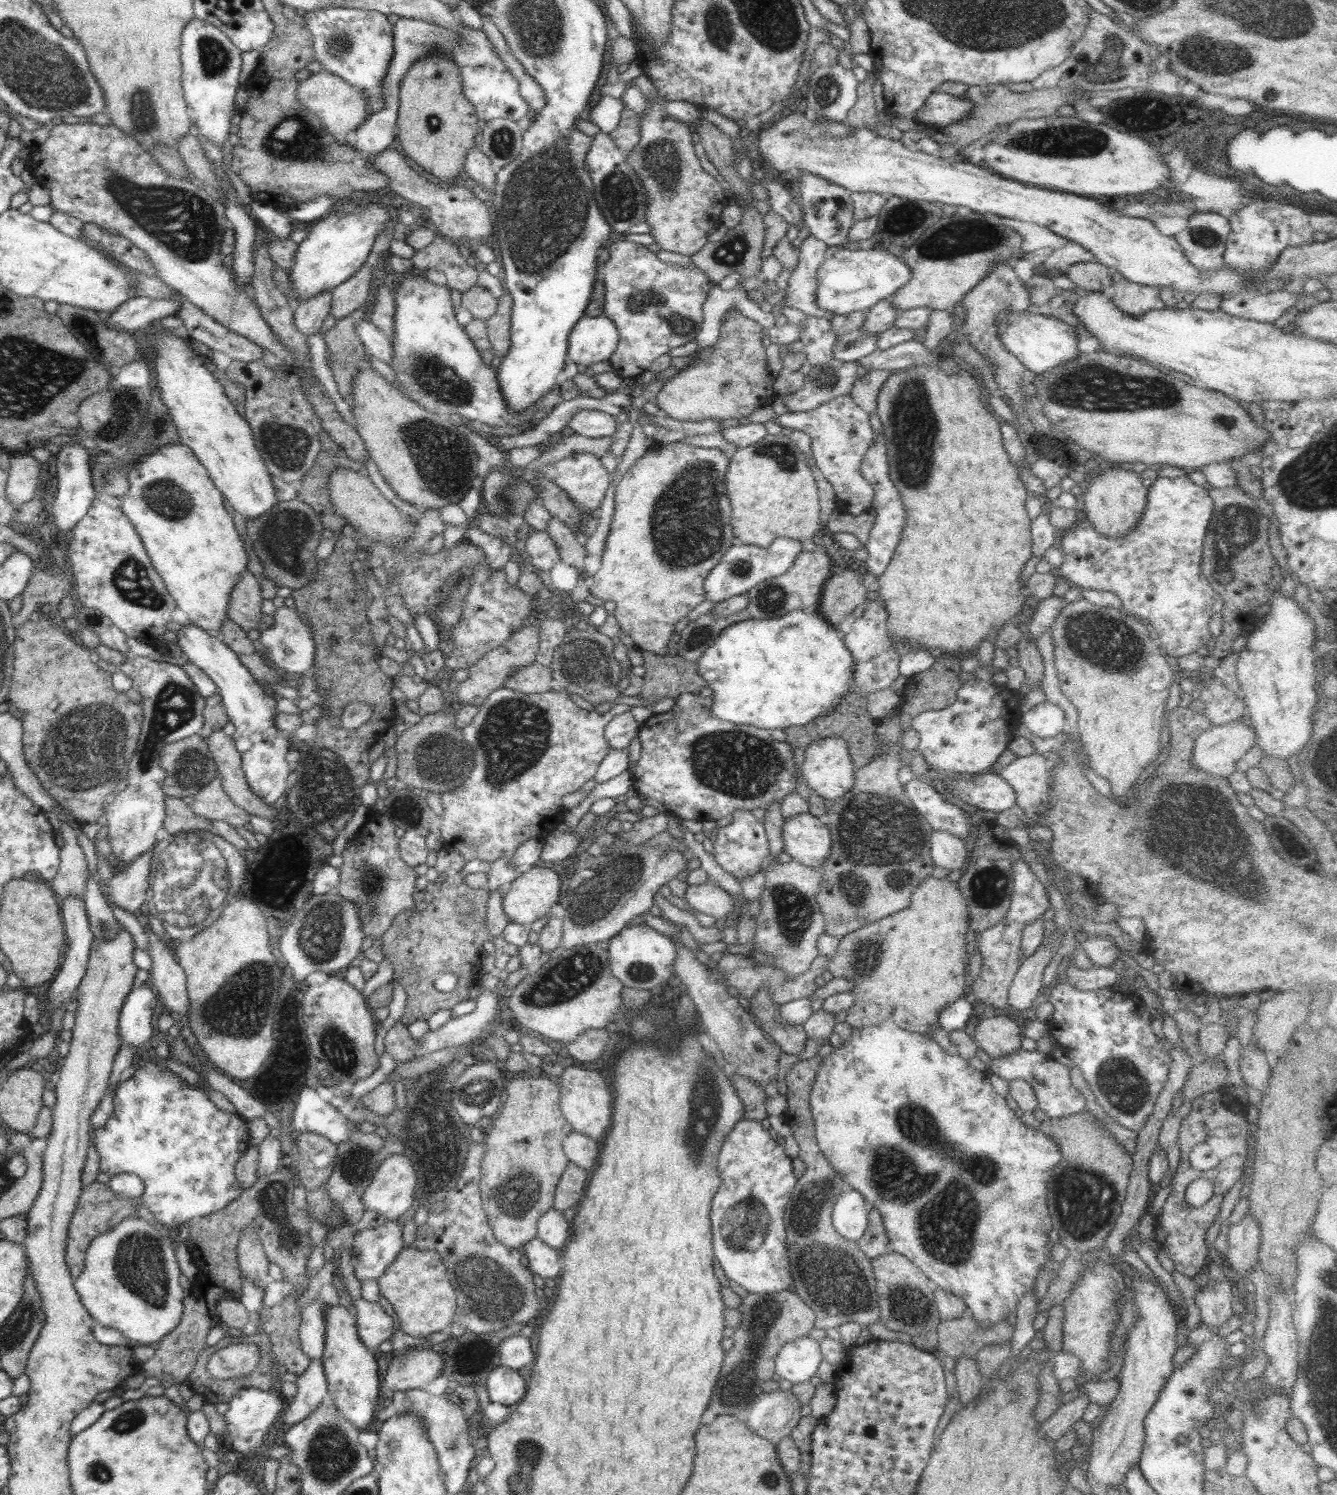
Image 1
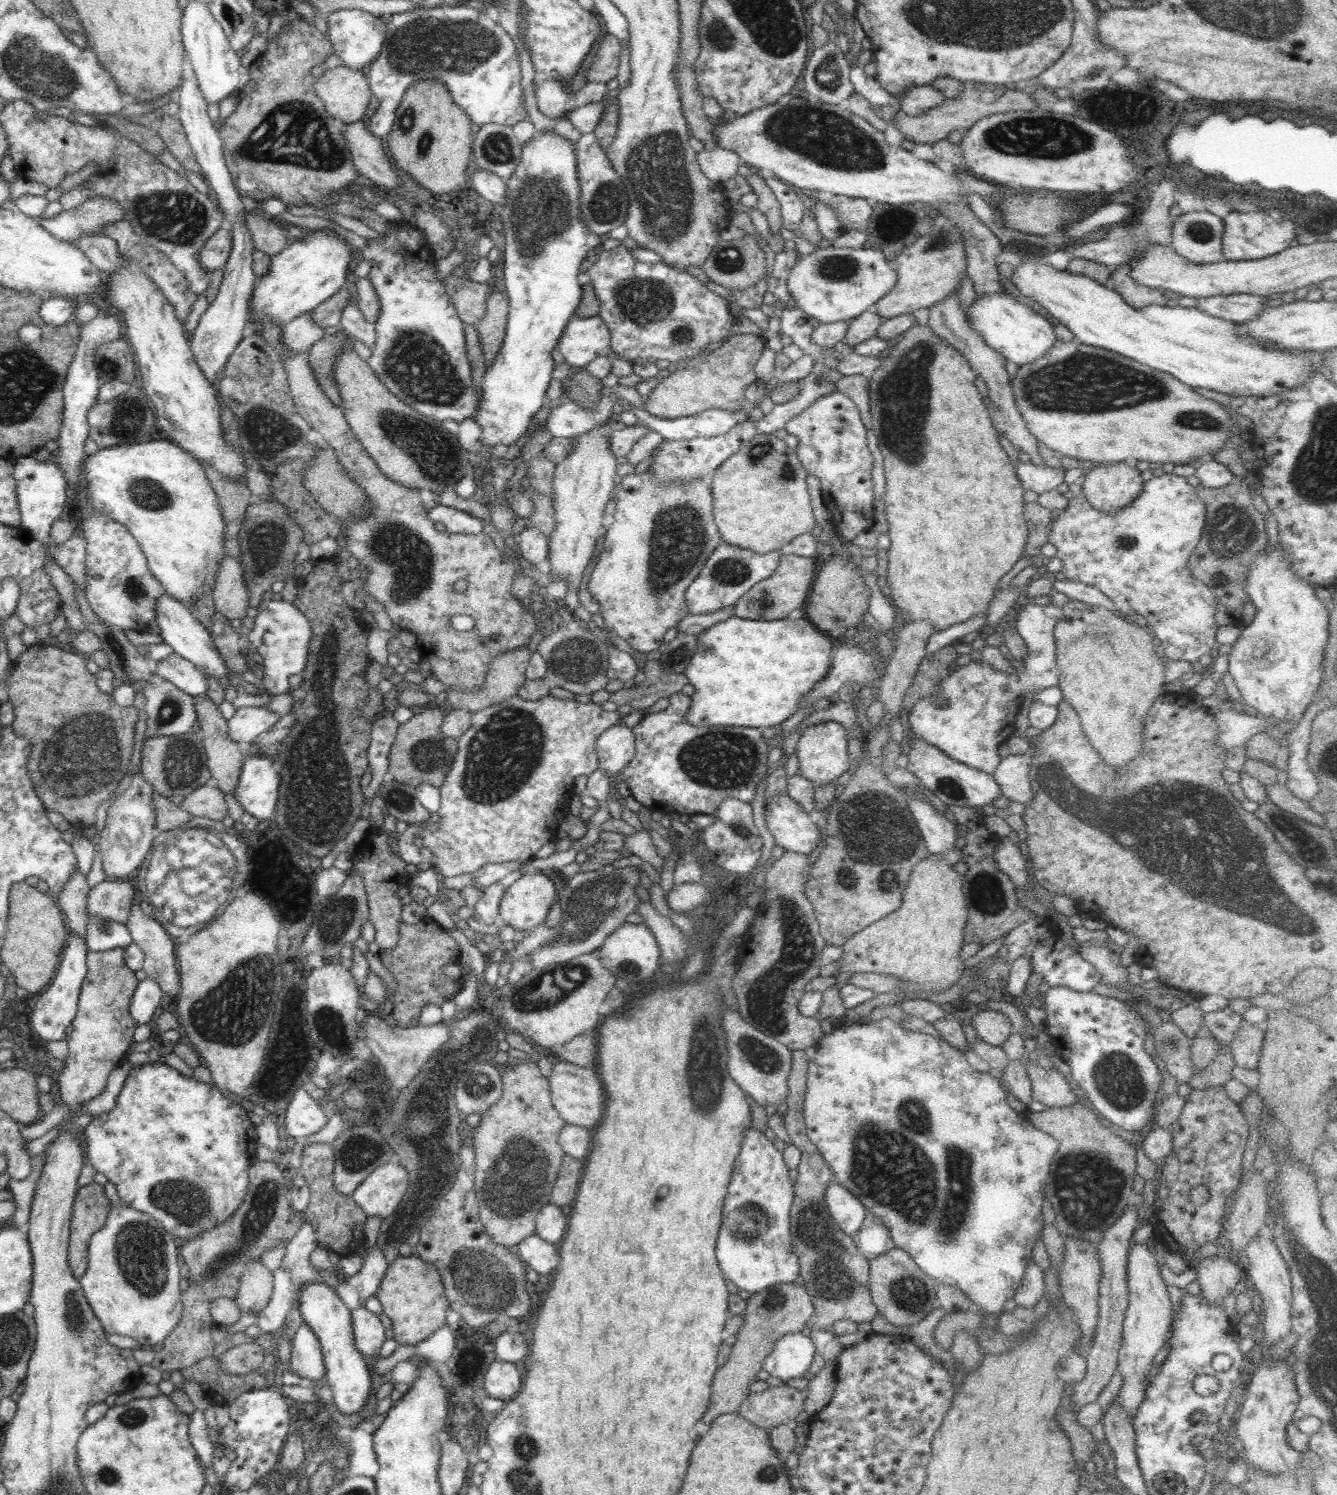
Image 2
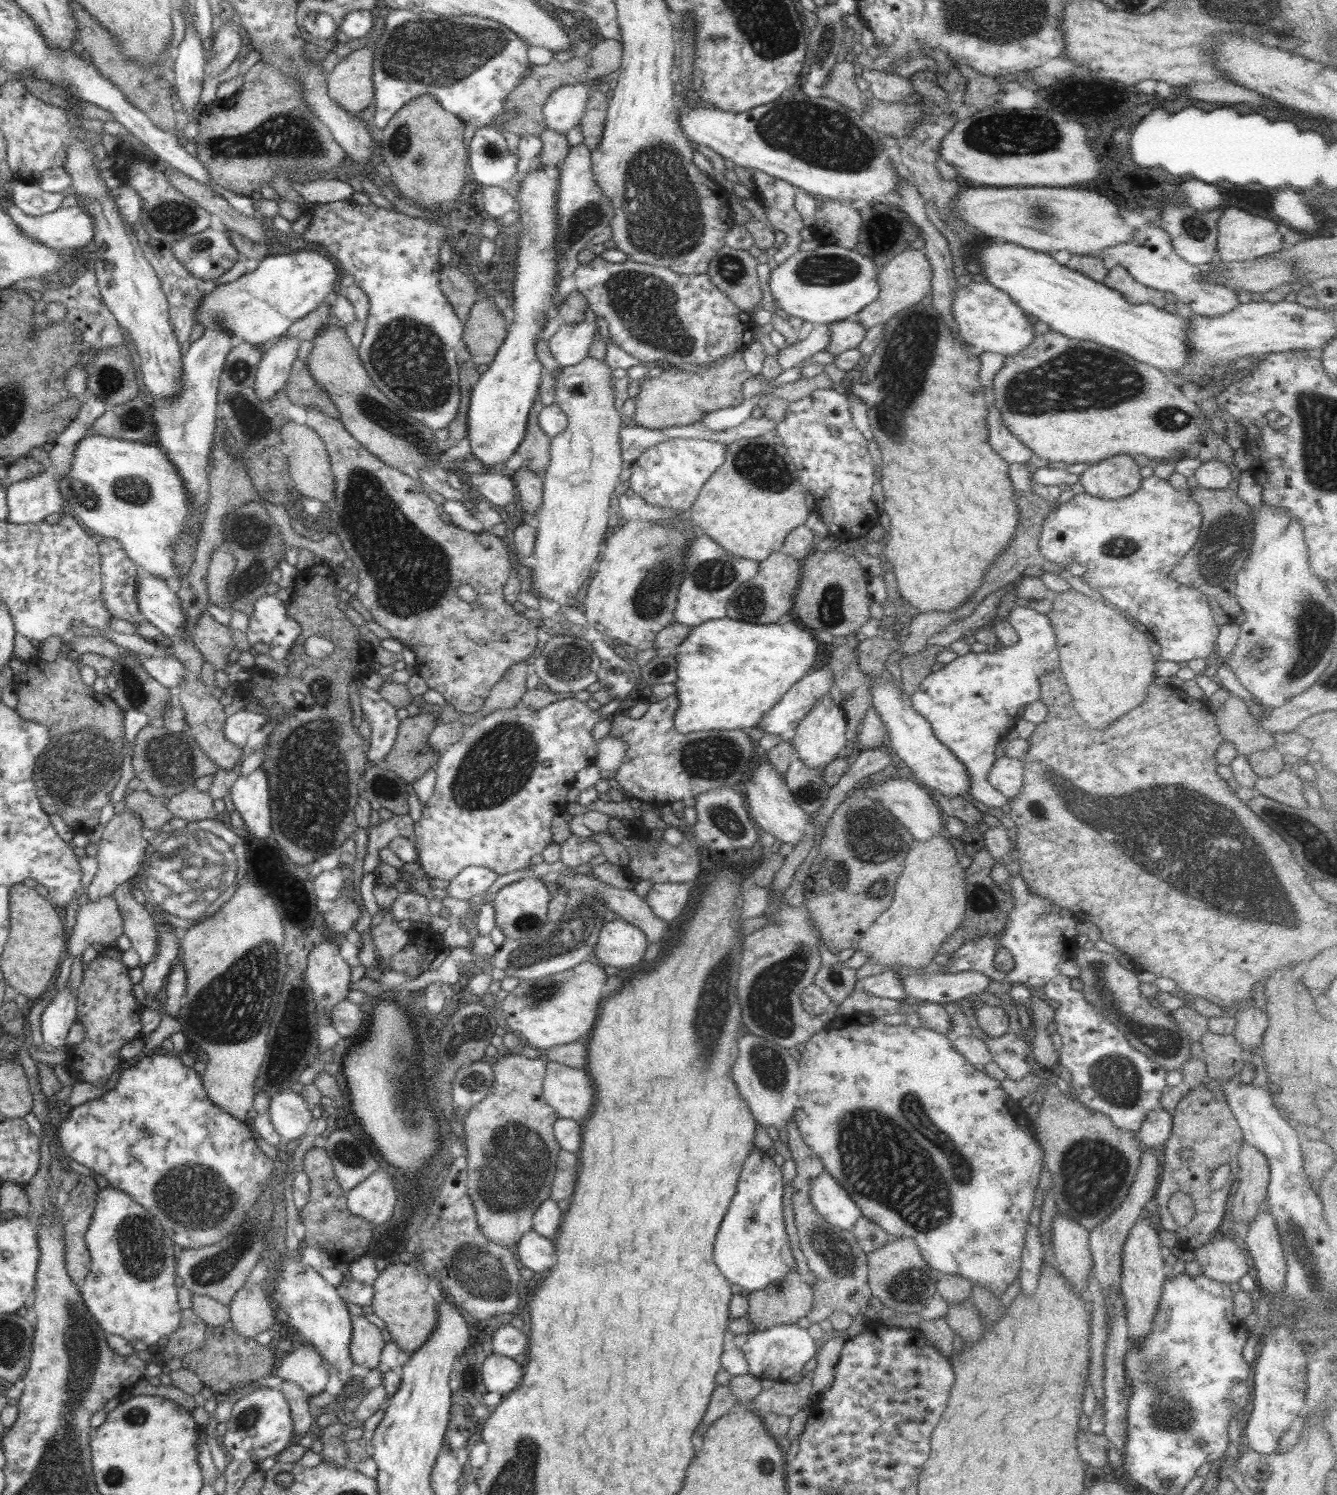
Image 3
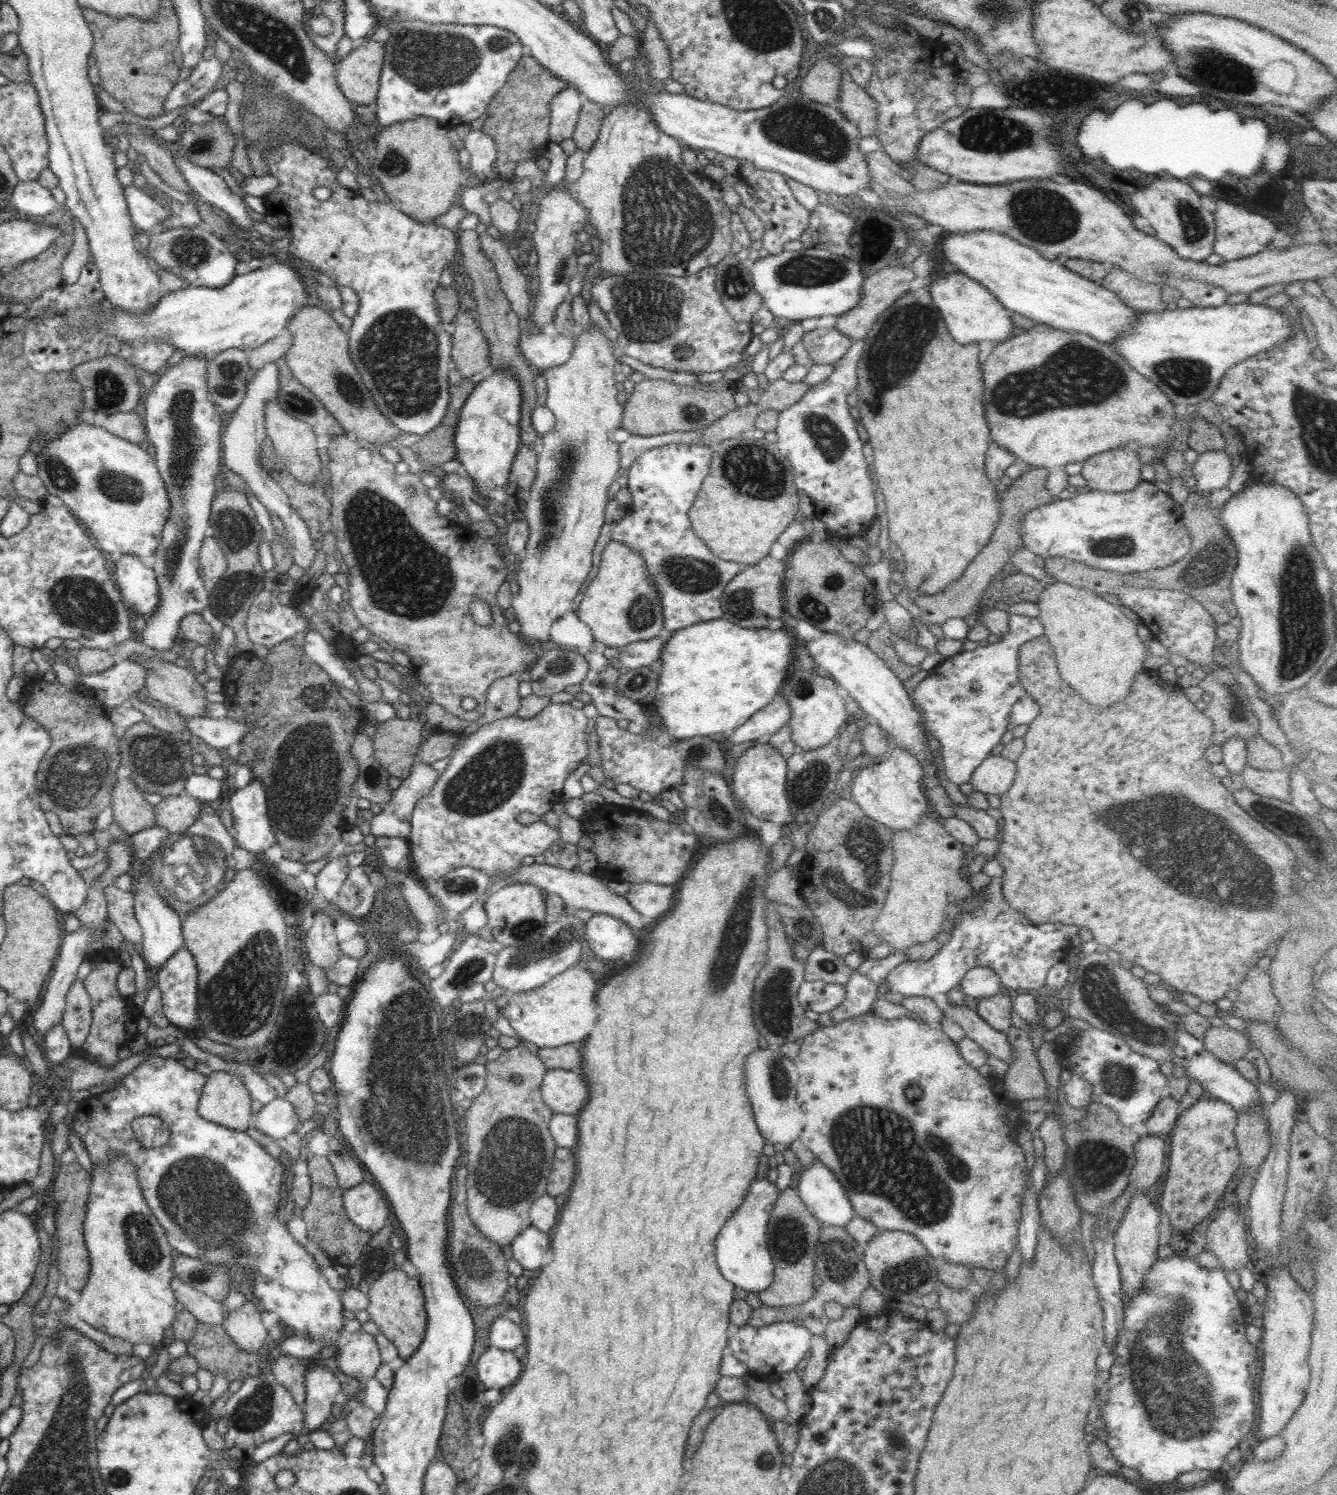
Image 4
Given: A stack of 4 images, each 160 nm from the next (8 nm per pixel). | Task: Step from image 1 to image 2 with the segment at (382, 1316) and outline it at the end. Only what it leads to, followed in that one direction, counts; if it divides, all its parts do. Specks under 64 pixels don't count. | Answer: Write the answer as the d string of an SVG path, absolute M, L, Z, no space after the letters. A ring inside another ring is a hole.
M366 1307L351 1310L353 1321L353 1340L358 1353L379 1356L381 1347L386 1341L386 1329L379 1316L369 1312Z

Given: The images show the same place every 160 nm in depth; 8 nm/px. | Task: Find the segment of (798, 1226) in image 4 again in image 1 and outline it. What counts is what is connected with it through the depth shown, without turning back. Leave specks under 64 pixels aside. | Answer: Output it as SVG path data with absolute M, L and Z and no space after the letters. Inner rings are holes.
M786 1289L772 1294L748 1293L746 1298L741 1299L738 1310L742 1319L730 1336L734 1346L725 1352L714 1396L708 1406L717 1415L745 1410L754 1398L763 1393L762 1385L772 1380L775 1358L782 1346L798 1338L808 1337L810 1331L815 1328L816 1316L813 1310L794 1290Z

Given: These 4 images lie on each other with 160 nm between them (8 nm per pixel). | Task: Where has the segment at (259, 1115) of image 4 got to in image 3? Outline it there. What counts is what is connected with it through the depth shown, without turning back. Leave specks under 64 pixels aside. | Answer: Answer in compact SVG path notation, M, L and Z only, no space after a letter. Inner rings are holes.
M275 1092L269 1104L270 1123L286 1141L305 1137L306 1129L317 1116L300 1094Z

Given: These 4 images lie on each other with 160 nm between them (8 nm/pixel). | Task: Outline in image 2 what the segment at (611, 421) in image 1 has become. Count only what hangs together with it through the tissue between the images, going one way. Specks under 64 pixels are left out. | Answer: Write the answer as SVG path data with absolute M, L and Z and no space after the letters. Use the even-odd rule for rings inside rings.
M614 393L604 396L594 408L586 410L573 401L563 399L552 406L545 429L552 437L578 437L590 430L601 430L614 419Z

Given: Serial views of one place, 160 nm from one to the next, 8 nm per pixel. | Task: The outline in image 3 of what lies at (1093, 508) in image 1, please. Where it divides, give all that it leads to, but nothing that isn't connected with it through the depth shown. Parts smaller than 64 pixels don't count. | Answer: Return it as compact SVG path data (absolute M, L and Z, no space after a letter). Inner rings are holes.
M1117 454L1089 464L1079 475L1079 482L1087 494L1106 500L1118 500L1140 489L1142 477L1134 458Z

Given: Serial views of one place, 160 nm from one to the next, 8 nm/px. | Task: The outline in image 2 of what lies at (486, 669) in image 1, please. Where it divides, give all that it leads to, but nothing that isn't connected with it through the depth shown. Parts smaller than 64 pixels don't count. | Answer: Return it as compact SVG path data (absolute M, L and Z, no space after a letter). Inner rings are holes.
M528 646L516 650L509 650L504 654L495 656L490 663L490 670L487 670L483 685L478 690L470 693L453 689L448 690L442 696L442 706L446 709L465 708L466 710L475 713L491 704L512 698L517 694L518 689L527 679L525 677L525 672L530 659L531 655Z

